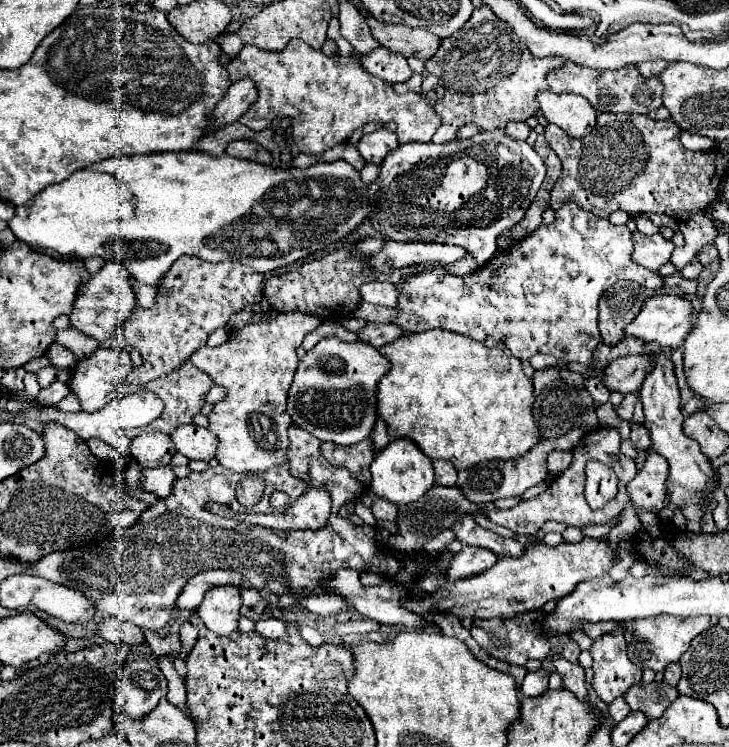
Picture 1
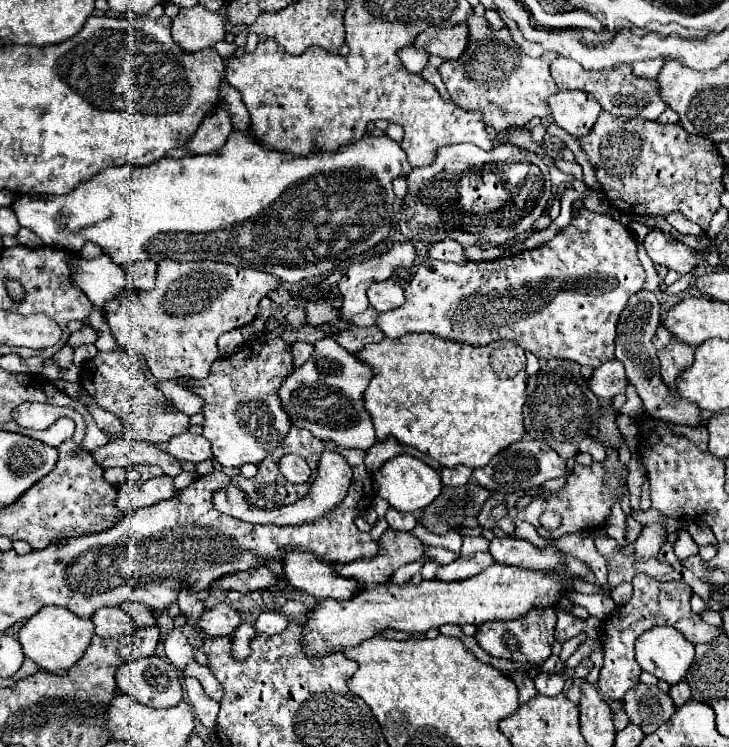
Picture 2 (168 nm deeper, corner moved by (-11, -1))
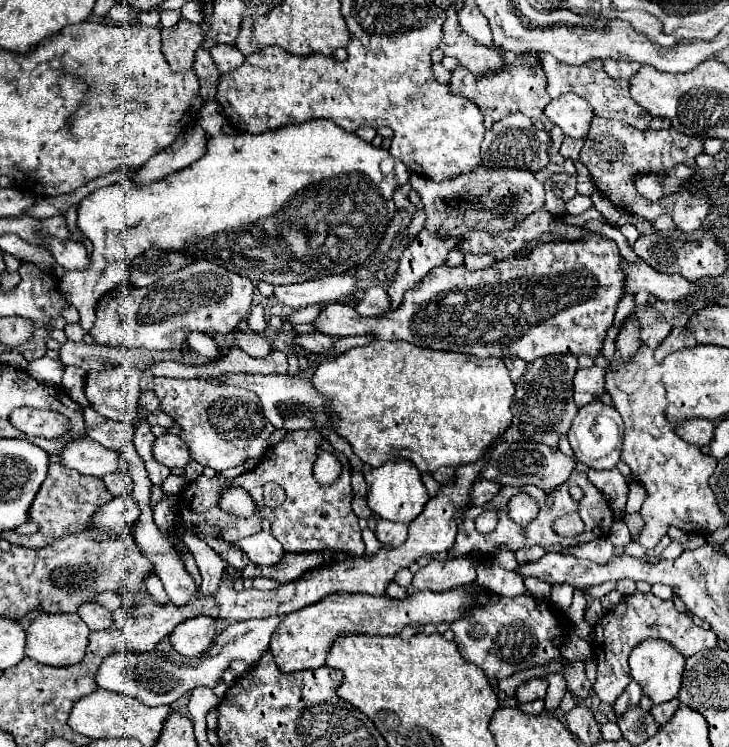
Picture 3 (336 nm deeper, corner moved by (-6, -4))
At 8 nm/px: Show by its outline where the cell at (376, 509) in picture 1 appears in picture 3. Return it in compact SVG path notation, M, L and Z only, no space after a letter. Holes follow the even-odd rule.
M378 519L376 537L380 543L398 547L398 545L402 545L402 541L406 541L406 533L408 533L406 523L394 523L394 521L386 521L386 519Z

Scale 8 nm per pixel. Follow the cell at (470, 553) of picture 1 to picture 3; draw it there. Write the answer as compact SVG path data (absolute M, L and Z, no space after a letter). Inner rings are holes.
M470 557L458 559L434 559L428 565L420 567L420 571L412 579L414 589L430 589L430 591L446 591L456 589L458 585L470 585L476 581L476 561Z

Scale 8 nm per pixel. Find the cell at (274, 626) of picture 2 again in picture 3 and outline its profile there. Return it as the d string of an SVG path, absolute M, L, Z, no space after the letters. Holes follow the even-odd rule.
M266 617L266 619L250 619L250 621L232 623L228 629L218 633L218 637L222 637L222 639L216 639L214 645L206 651L206 655L188 661L188 665L174 665L170 661L142 663L136 657L136 653L112 653L110 657L106 657L102 661L102 665L100 665L98 673L96 673L96 683L102 689L118 691L118 693L130 695L134 699L140 699L142 703L146 703L150 707L172 705L186 691L192 691L198 685L216 687L216 683L220 681L224 669L234 659L242 659L248 665L254 665L258 661L258 657L262 655L262 651L268 649L270 637L274 635L278 623L280 623L280 617ZM136 669L142 669L142 671L136 671Z

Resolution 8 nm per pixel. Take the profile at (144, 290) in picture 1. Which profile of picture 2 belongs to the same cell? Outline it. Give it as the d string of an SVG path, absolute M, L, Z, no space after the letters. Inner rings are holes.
M153 260L131 264L125 270L127 270L127 276L129 276L129 284L133 288L139 288L139 290L151 290L153 288L155 270L157 270L157 264Z

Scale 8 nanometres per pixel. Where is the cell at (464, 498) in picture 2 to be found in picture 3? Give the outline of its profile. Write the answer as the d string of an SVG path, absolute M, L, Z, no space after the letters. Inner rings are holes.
M476 479L468 493L468 497L470 497L468 505L484 505L484 503L492 501L492 497L498 491L500 491L500 485L494 485L492 481L486 481L486 479Z

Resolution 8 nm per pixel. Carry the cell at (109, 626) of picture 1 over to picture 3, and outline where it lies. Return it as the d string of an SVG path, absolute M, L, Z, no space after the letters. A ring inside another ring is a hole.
M84 603L78 609L78 615L82 617L82 621L88 625L90 631L104 631L112 627L112 613L102 607L100 603Z

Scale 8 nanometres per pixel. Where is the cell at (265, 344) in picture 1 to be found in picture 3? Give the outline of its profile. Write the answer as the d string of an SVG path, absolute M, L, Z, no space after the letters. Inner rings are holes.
M156 377L154 393L168 413L182 427L182 439L190 449L190 457L218 473L228 467L238 467L246 459L262 457L270 435L276 431L262 413L258 397L242 387L224 385L216 379L174 379Z

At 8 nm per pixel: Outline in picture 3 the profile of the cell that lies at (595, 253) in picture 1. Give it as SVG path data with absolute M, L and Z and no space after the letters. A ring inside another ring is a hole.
M596 233L578 241L552 241L536 247L526 257L514 257L494 263L480 271L468 271L458 267L436 267L426 273L414 287L404 293L402 303L382 317L362 317L356 309L342 303L330 303L316 319L316 327L322 333L348 337L370 335L386 341L408 341L418 347L460 351L476 357L518 357L534 361L546 355L590 355L596 359L602 353L602 345L608 329L614 323L616 307L624 295L626 273L618 245Z

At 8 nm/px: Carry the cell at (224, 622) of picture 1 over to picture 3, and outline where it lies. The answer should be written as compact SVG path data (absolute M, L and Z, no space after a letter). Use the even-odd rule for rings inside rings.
M198 615L198 617L186 619L180 625L176 625L176 629L170 635L170 641L180 655L196 657L208 651L216 635L218 635L216 619L208 615Z

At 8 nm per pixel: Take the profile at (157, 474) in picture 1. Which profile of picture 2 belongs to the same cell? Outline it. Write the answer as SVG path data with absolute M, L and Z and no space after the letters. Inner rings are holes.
M159 476L159 478L151 478L143 484L127 484L123 486L123 500L117 500L115 506L121 512L127 510L139 510L139 508L147 508L153 506L155 502L167 500L171 498L173 492L173 480L169 476Z

